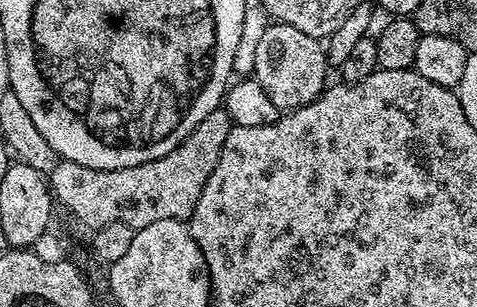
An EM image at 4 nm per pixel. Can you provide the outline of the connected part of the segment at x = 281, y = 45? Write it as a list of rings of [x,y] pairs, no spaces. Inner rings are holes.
[[[272,21],[255,50],[252,75],[260,82],[262,89],[266,89],[266,97],[274,101],[276,108],[287,113],[310,105],[325,91],[324,78],[328,70],[330,64],[321,40],[310,37],[310,33],[302,33],[302,29],[294,29],[294,25]]]

